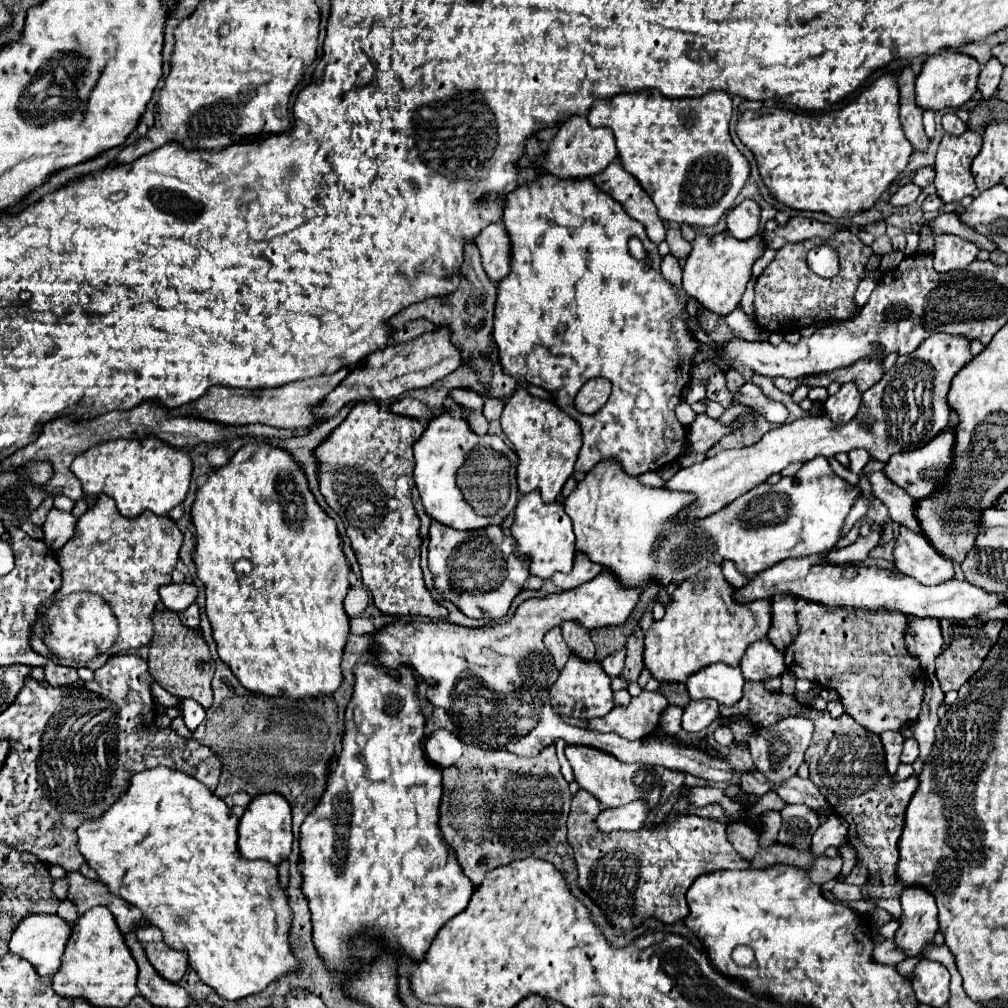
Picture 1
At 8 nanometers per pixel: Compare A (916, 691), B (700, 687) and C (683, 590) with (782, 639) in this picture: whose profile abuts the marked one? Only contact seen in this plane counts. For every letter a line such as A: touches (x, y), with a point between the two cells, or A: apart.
A: touches (797, 631)
B: apart
C: touches (771, 618)

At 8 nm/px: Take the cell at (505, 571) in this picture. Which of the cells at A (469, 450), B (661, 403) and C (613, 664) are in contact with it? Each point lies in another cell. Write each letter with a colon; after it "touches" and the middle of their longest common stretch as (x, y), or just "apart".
A: touches (463, 530)
B: apart
C: apart

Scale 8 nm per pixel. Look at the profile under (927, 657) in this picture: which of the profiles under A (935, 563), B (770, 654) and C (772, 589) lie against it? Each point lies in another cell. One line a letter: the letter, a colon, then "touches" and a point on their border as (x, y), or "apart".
A: apart
B: apart
C: touches (925, 617)

